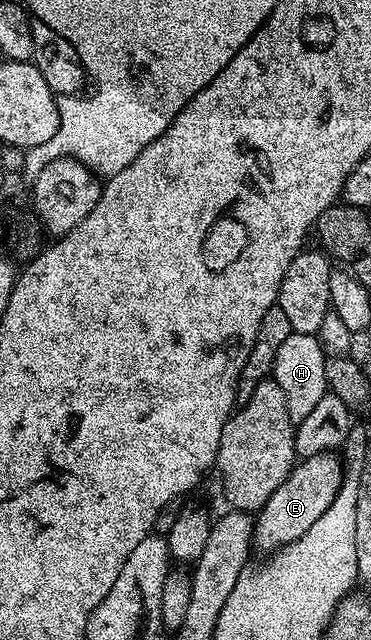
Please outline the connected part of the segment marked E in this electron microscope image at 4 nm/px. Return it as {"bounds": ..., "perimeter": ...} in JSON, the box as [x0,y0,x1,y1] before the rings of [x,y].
{"bounds":[254,452,346,552],"perimeter":[[[329,452],[300,458],[292,467],[286,480],[278,484],[274,496],[270,496],[270,500],[266,500],[264,507],[255,515],[254,546],[257,551],[260,549],[275,552],[281,546],[290,545],[316,523],[318,516],[322,516],[322,512],[330,508],[330,504],[334,504],[334,496],[338,496],[340,485],[346,477],[345,467],[340,467],[336,456],[335,453]]]}

